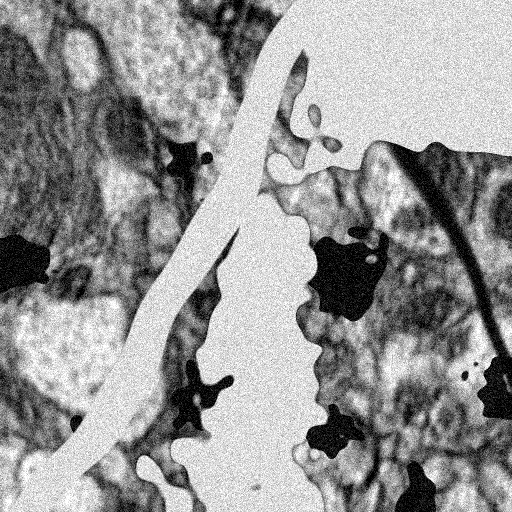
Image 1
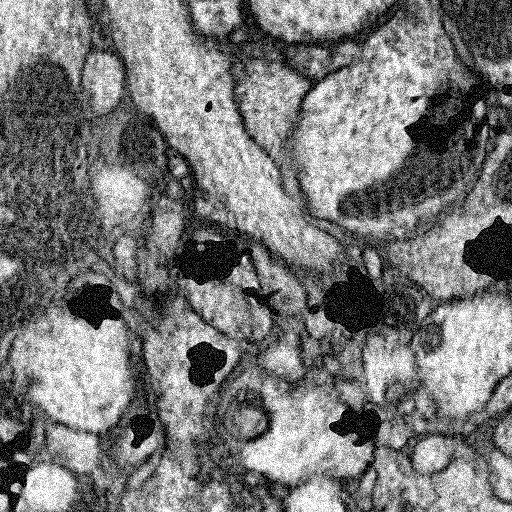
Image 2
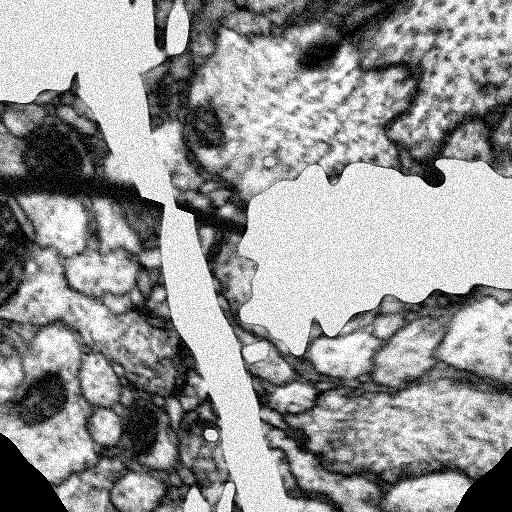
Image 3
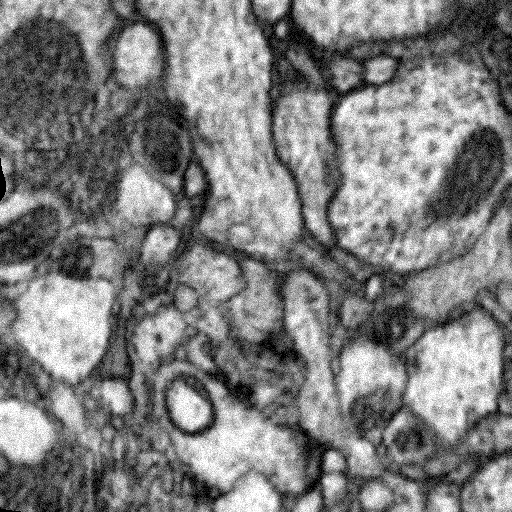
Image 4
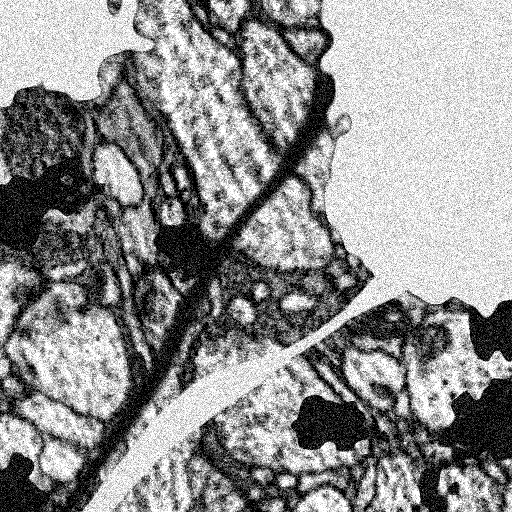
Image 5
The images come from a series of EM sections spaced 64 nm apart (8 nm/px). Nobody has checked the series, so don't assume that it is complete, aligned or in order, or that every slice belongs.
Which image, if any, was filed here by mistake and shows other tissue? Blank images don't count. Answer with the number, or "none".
3

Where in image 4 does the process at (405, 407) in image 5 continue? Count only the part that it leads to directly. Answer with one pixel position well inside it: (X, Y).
(409, 442)

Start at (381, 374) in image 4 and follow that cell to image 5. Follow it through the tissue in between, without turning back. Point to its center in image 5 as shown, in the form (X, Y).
(375, 377)

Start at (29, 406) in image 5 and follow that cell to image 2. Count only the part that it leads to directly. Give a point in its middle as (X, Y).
(82, 452)

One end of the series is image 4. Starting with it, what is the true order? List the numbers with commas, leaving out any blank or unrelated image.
4, 1, 2, 5

